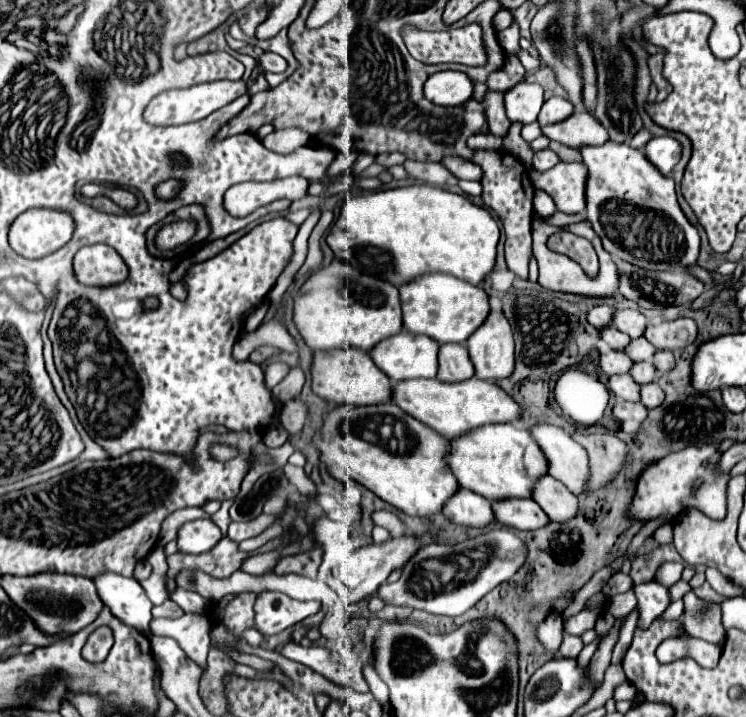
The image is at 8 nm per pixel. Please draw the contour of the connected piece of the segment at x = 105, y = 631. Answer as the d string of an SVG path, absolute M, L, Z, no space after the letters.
M108 626L97 628L97 630L89 636L87 644L83 646L83 656L85 656L85 660L89 660L89 662L101 662L101 660L105 660L105 656L109 654L113 643L112 631Z

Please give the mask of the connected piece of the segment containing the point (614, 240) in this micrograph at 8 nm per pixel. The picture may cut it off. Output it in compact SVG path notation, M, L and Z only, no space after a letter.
M607 142L601 146L583 146L579 148L583 162L589 168L587 178L587 220L603 242L603 248L613 256L621 258L633 266L647 270L667 270L669 266L691 266L699 256L699 234L697 228L689 224L685 214L677 204L675 182L673 178L663 176L645 156L643 150L631 148L629 144Z

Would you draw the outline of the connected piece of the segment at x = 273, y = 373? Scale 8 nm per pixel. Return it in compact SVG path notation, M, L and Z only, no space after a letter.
M273 360L265 366L265 386L269 390L273 390L285 376L289 374L289 364L285 362L279 362L279 360Z

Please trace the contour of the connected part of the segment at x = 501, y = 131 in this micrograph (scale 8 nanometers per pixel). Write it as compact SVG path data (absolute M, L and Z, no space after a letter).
M487 92L485 96L485 114L489 122L489 130L493 136L503 138L511 126L511 120L505 116L505 104L503 104L503 94L501 92Z

